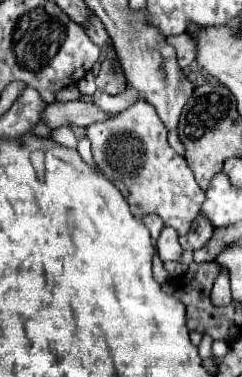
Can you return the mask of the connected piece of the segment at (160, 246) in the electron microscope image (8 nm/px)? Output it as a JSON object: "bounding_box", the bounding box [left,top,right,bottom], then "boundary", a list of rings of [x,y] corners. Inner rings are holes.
{"bounding_box":[157,226,181,262],"boundary":[[[165,226],[161,230],[157,240],[157,254],[163,262],[169,262],[169,260],[175,260],[175,256],[181,256],[179,236],[175,234],[175,230],[171,230],[171,226]]]}

